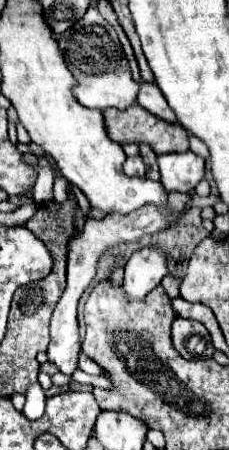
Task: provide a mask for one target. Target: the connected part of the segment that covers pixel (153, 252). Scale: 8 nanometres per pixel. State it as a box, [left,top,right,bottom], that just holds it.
[123,246,167,298]

